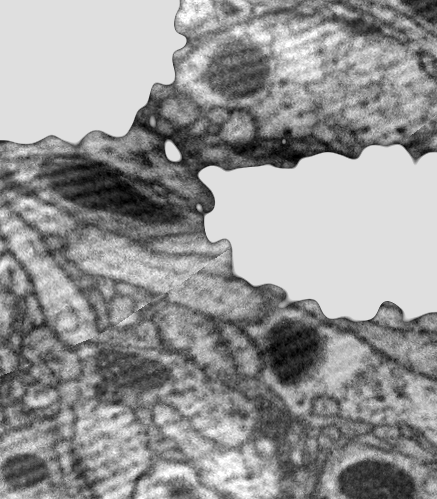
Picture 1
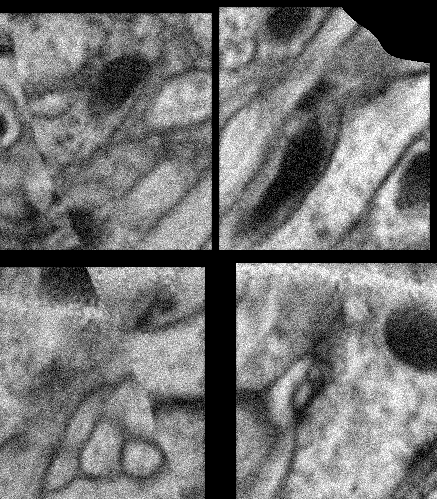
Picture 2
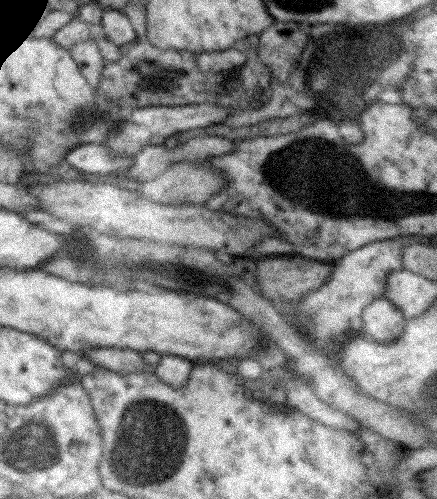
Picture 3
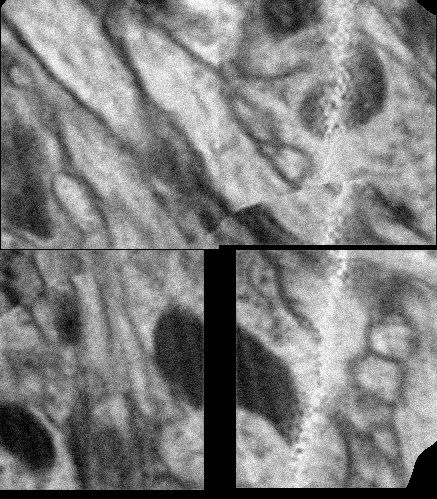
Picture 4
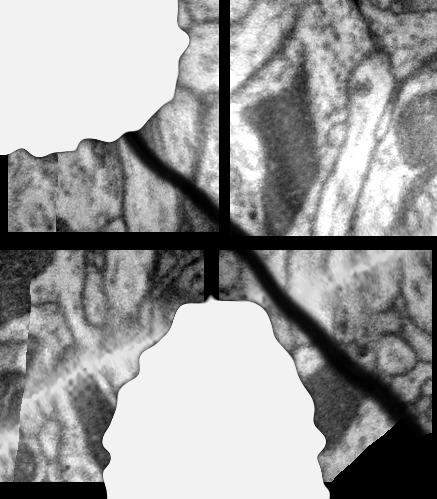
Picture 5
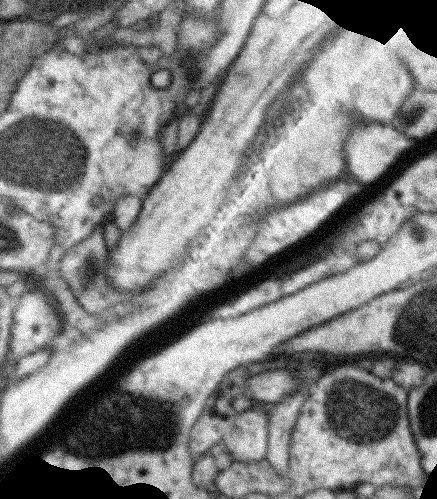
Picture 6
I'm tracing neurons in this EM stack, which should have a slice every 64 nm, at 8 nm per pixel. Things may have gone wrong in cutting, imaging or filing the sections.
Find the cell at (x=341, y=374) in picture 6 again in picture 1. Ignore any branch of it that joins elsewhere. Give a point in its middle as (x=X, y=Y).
(x=110, y=448)

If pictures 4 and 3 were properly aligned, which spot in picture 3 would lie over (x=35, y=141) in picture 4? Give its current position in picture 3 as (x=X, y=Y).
(x=31, y=154)

